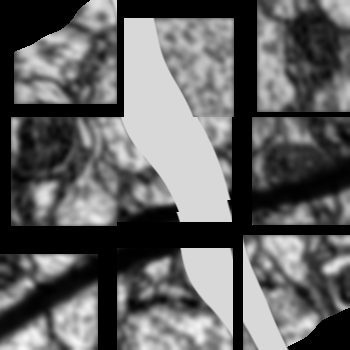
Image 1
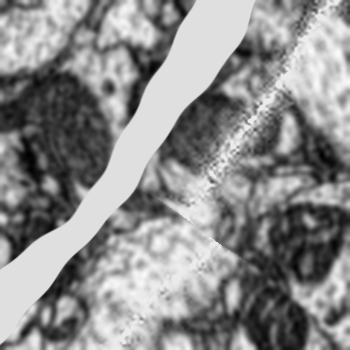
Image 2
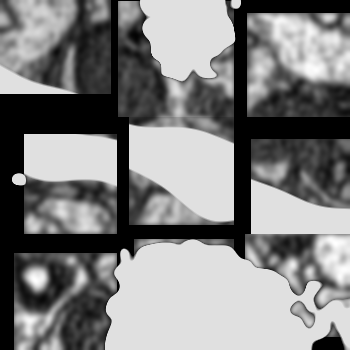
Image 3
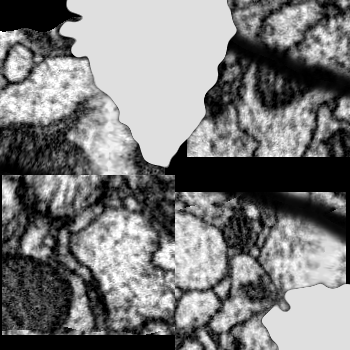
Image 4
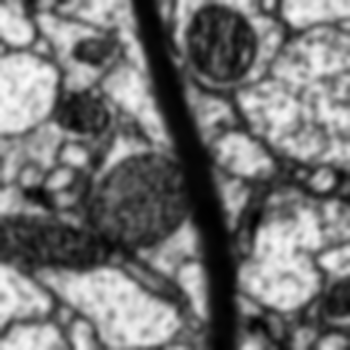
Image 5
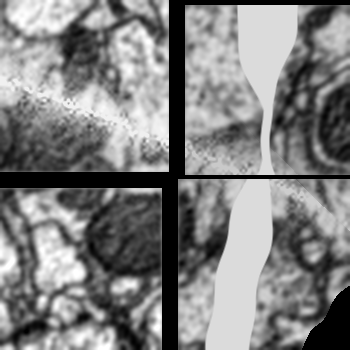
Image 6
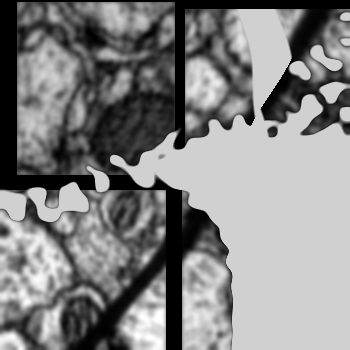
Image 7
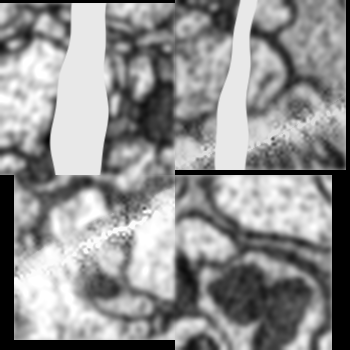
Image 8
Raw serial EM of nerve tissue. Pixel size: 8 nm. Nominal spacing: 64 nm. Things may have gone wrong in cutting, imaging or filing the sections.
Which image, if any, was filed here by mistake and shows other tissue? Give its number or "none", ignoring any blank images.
none

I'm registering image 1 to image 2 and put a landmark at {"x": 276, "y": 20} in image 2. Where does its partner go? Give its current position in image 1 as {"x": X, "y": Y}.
{"x": 141, "y": 338}

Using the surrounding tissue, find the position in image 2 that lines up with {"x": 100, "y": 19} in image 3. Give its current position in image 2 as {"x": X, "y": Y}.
{"x": 236, "y": 94}

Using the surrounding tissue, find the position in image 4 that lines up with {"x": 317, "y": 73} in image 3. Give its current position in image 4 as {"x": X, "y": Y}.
{"x": 38, "y": 115}

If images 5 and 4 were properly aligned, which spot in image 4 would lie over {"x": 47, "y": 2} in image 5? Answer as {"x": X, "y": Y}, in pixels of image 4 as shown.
{"x": 224, "y": 337}

